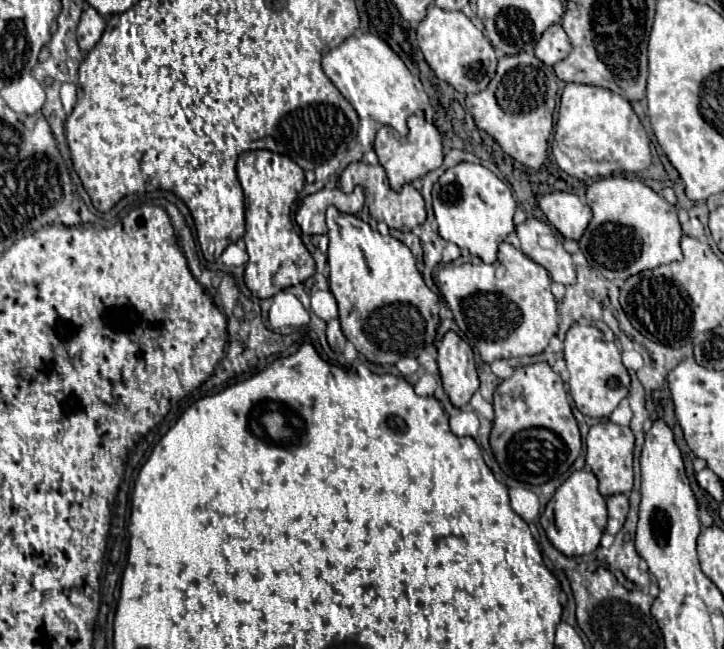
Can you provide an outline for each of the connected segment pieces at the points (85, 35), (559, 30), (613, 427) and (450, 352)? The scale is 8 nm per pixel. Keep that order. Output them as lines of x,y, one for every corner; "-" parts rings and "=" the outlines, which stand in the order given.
88,6
82,12
80,24
78,24
78,46
84,52
88,52
90,48
94,48
94,44
98,44
102,32
104,32
104,20
102,20
102,16
92,6
=
552,24
544,34
542,38
538,40
536,48
534,48
534,54
538,60
542,60
544,64
548,66
554,66
556,62
564,60
570,52
570,38
568,34
564,32
564,28
560,24
=
600,422
590,428
586,436
586,464
600,482
600,494
628,494
634,484
634,434
630,426
=
448,332
438,348
438,368
444,390
456,408
466,408
478,390
478,374
472,348
456,334

